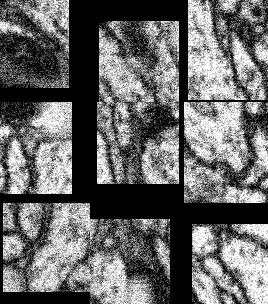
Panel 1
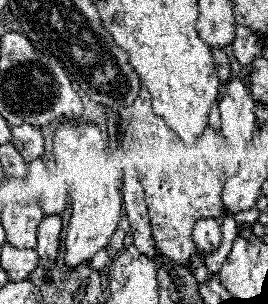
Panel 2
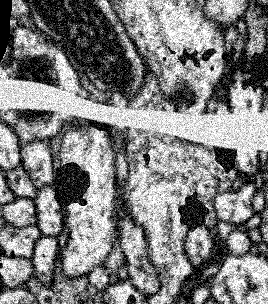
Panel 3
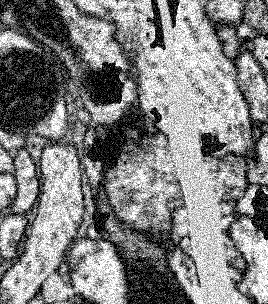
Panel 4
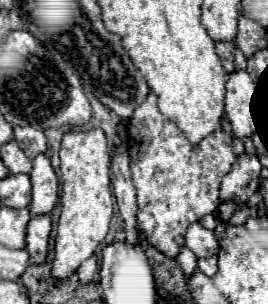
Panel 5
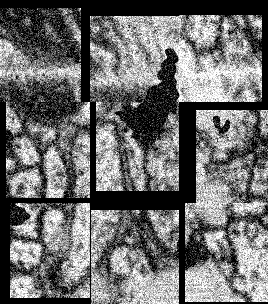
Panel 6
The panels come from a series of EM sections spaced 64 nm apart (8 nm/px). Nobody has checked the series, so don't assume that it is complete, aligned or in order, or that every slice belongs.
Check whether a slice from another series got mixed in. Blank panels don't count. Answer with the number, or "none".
none

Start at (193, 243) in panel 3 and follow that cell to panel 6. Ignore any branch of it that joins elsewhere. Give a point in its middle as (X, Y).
(217, 243)

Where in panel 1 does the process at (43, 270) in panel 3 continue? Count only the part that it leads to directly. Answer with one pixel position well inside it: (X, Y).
(30, 215)

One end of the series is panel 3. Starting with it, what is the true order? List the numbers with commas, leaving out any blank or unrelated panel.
3, 2, 5, 6, 4, 1

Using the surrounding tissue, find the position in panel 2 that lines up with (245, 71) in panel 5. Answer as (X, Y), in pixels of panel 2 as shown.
(238, 72)

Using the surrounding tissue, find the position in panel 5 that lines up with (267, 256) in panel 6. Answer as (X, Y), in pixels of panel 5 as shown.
(252, 259)

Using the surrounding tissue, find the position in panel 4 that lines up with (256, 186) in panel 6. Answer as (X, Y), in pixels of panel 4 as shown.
(255, 177)

